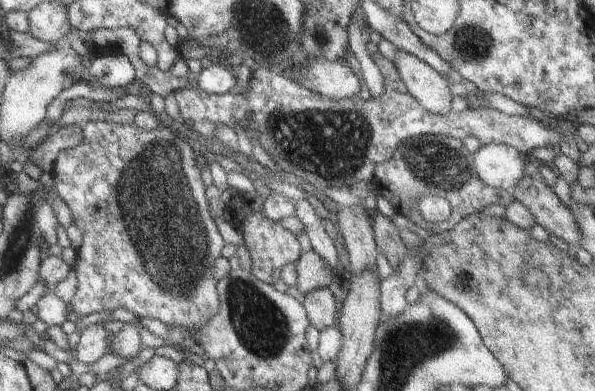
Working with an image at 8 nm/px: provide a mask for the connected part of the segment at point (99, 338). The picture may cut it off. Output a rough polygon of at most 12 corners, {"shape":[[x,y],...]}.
{"shape":[[101,323],[79,331],[71,349],[82,364],[96,362],[107,352]]}

